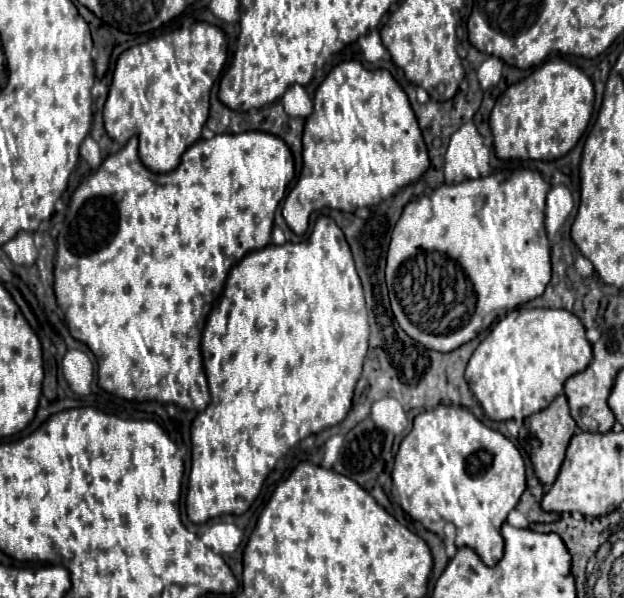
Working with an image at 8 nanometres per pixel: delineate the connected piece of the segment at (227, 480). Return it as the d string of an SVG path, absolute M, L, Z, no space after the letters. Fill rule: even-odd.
M321 216L317 220L309 240L305 240L305 242L299 242L299 244L287 242L283 246L269 244L263 250L247 254L229 272L227 282L225 282L225 290L223 290L223 294L221 294L221 298L215 306L217 308L213 308L213 312L207 318L207 324L205 324L205 330L203 330L203 340L201 340L201 354L203 354L205 374L207 374L207 380L209 380L211 402L195 418L193 428L191 428L193 468L191 468L191 476L189 476L189 488L187 488L187 502L185 504L187 504L187 516L193 524L205 524L207 520L223 516L223 514L235 514L235 516L245 514L249 510L249 506L255 502L255 498L259 496L265 478L275 468L275 462L281 456L285 456L291 448L295 448L303 438L311 436L311 434L317 434L317 432L321 432L325 428L331 428L331 426L345 420L345 416L351 408L355 384L357 384L357 380L361 376L361 370L363 370L363 362L365 362L365 354L367 354L367 340L369 340L369 322L367 322L367 308L365 308L361 280L357 276L349 244L347 244L343 232L339 230L339 226L329 216ZM229 440L261 440L261 442L253 444L249 448L241 448L239 452L235 450L233 454L229 454Z

